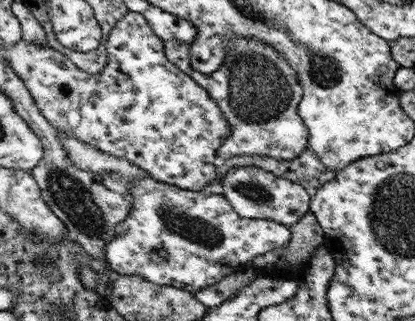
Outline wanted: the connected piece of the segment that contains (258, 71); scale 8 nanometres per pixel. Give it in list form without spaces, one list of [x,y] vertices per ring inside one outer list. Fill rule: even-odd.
[[[239,38],[225,64],[219,70],[205,74],[193,70],[189,43],[173,40],[164,42],[164,44],[167,61],[176,64],[181,71],[187,72],[193,79],[196,79],[200,86],[205,88],[205,91],[210,92],[213,100],[220,104],[220,109],[223,110],[223,114],[231,123],[232,136],[220,146],[217,155],[222,156],[225,160],[234,159],[234,156],[239,155],[269,156],[269,158],[275,158],[275,160],[293,160],[309,147],[309,130],[299,113],[300,103],[304,97],[303,85],[300,82],[299,75],[279,51],[273,50],[271,46],[267,46],[263,42]]]

